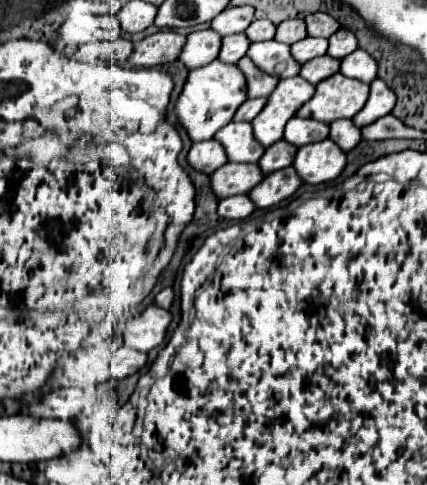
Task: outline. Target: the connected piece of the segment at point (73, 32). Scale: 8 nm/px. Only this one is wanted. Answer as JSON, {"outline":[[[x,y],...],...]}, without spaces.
{"outline":[[[69,16],[59,28],[59,36],[67,44],[113,42],[121,38],[121,24],[117,16]]]}

